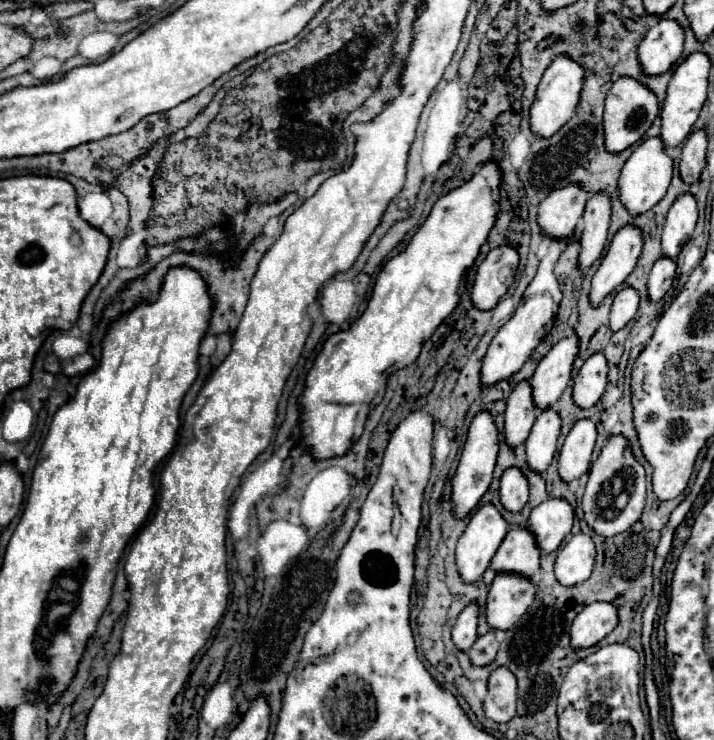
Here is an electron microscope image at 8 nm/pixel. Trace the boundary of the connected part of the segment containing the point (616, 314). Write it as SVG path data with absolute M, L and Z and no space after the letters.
M625 288L619 294L615 294L611 314L609 314L609 328L611 332L621 330L637 312L639 306L639 294L633 288Z

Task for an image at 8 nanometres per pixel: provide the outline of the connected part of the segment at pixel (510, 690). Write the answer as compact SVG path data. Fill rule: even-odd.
M497 668L489 676L489 694L485 698L485 716L493 722L507 724L515 718L517 680L507 668Z

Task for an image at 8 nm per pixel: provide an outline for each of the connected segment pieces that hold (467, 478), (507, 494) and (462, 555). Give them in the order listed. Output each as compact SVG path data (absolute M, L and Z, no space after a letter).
M479 412L471 426L469 426L469 436L467 436L467 442L463 446L463 452L461 452L461 460L459 460L459 466L453 474L453 480L451 480L451 486L453 486L453 492L451 492L451 500L453 500L453 510L451 514L457 518L457 520L463 520L481 500L481 496L487 492L489 484L491 484L491 478L493 478L493 468L495 468L495 460L497 460L497 450L499 450L499 440L497 440L497 426L491 418L489 412Z
M509 468L503 478L501 478L501 488L499 488L501 504L509 512L519 512L527 504L529 498L529 484L519 468Z
M485 504L473 514L455 550L457 570L465 584L473 584L483 576L507 532L509 524L493 504Z

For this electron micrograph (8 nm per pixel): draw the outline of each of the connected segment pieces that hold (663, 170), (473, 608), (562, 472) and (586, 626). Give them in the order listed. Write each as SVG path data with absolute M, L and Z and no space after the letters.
M659 136L649 138L641 146L637 146L637 150L629 156L619 176L619 200L621 204L625 204L625 210L631 216L637 216L653 208L665 196L671 182L671 172L673 172L673 160L663 148Z
M477 604L465 606L465 610L457 616L457 622L451 630L451 640L453 640L457 650L467 652L475 644L475 640L477 640L477 616L479 616Z
M579 420L571 428L559 452L559 476L563 482L569 484L589 470L595 438L597 430L593 420Z
M593 602L585 606L571 624L573 648L591 648L617 626L617 608L609 602Z

